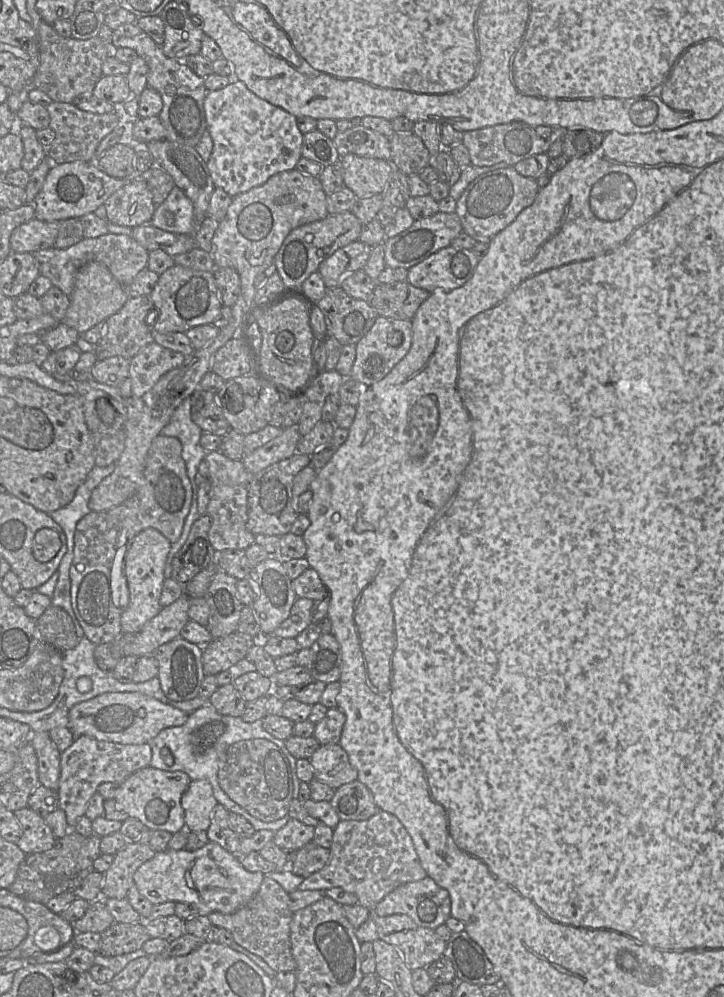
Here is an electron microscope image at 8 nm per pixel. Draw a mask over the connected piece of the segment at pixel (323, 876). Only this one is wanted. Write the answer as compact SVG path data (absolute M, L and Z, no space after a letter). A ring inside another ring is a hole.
M379 810L368 820L340 820L334 829L328 864L305 878L298 890L342 888L355 894L358 903L373 913L379 902L397 887L427 876L403 824L395 815Z

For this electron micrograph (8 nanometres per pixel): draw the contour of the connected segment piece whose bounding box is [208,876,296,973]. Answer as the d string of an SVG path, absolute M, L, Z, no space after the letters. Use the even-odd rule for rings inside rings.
M265 876L259 891L243 907L231 914L213 912L208 918L213 926L231 932L234 941L252 954L264 960L275 972L296 970L290 942L290 924L294 913L289 909L289 893L283 887Z

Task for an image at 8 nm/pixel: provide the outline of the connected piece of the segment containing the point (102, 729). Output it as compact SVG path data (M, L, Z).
M107 692L74 705L68 727L75 736L120 744L149 743L160 731L183 725L190 713L138 692Z

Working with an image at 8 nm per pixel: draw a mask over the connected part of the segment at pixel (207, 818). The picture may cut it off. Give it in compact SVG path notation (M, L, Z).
M192 780L181 798L188 832L207 831L217 804L208 780Z

